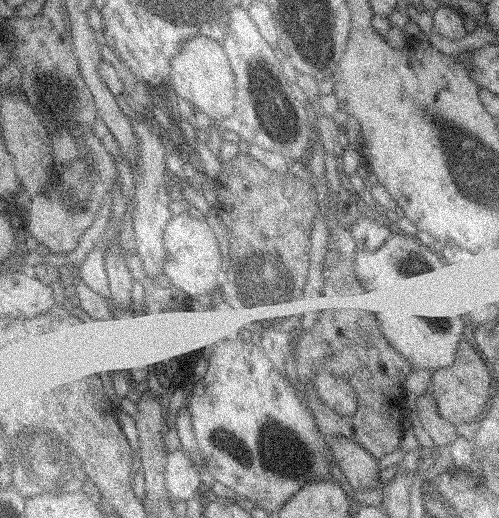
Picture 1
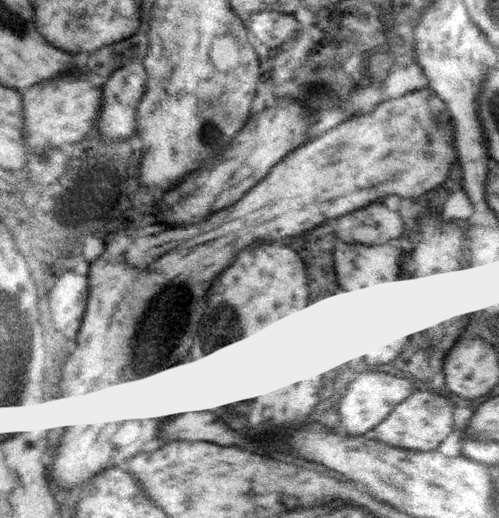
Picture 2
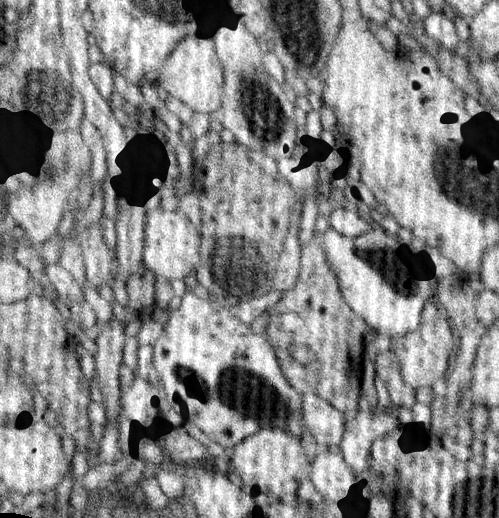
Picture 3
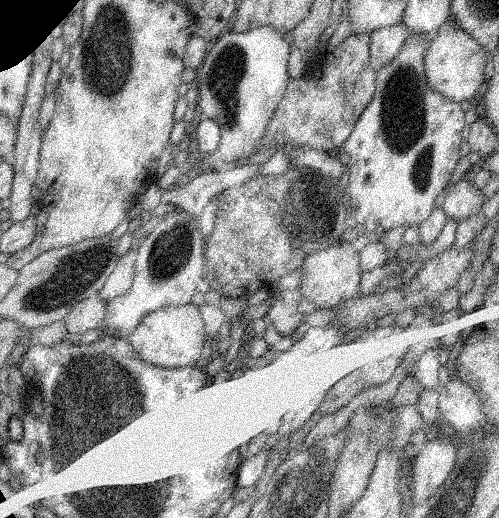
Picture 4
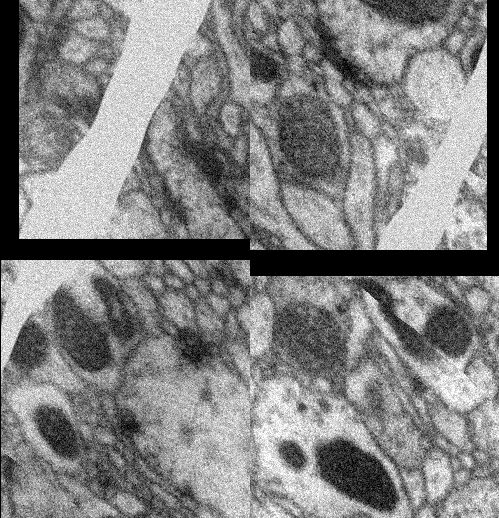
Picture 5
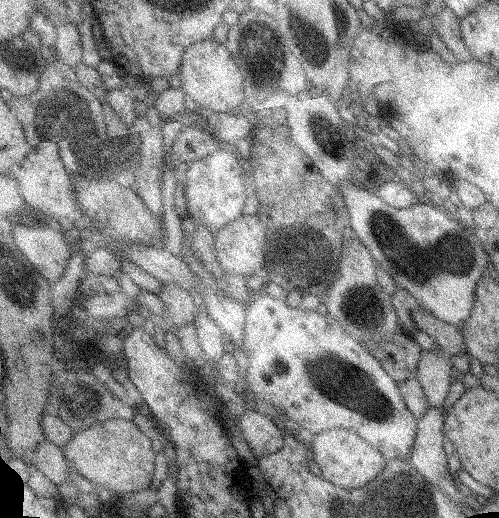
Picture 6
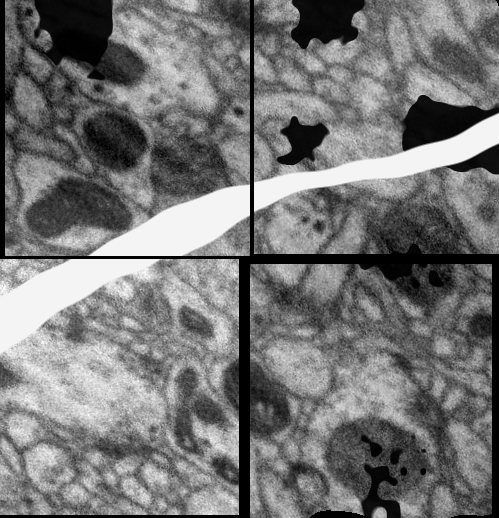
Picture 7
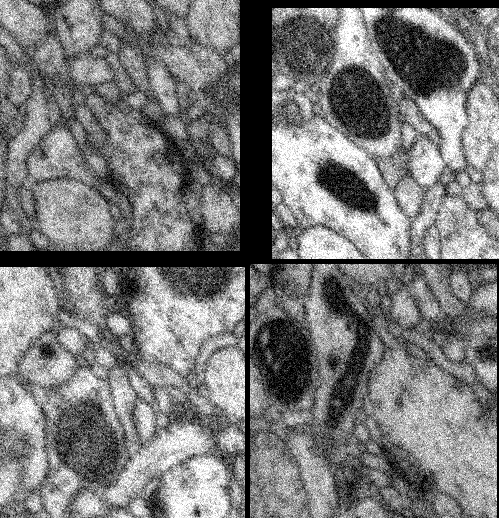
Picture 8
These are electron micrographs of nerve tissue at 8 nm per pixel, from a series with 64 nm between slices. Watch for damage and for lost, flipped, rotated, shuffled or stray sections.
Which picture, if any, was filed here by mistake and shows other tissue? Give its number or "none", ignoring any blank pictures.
2

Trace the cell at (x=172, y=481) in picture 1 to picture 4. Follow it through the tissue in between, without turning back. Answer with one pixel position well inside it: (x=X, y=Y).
(x=462, y=198)

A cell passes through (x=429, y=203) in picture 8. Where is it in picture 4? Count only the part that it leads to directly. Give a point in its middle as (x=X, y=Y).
(x=428, y=8)

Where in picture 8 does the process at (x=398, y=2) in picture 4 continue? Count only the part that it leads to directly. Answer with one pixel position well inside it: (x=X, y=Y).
(x=426, y=164)

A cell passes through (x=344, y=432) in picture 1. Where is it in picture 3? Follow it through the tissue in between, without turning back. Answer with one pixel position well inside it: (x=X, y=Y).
(x=313, y=313)

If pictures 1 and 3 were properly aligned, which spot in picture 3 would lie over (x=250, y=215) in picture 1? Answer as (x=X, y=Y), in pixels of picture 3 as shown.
(x=228, y=202)

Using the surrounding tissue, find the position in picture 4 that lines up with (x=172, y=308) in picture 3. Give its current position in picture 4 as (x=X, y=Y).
(x=380, y=239)

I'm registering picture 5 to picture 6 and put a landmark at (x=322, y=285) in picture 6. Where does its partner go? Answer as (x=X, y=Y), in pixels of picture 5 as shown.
(x=334, y=369)

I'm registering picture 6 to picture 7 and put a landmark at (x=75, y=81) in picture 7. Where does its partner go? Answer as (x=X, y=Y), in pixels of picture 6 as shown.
(x=385, y=372)

